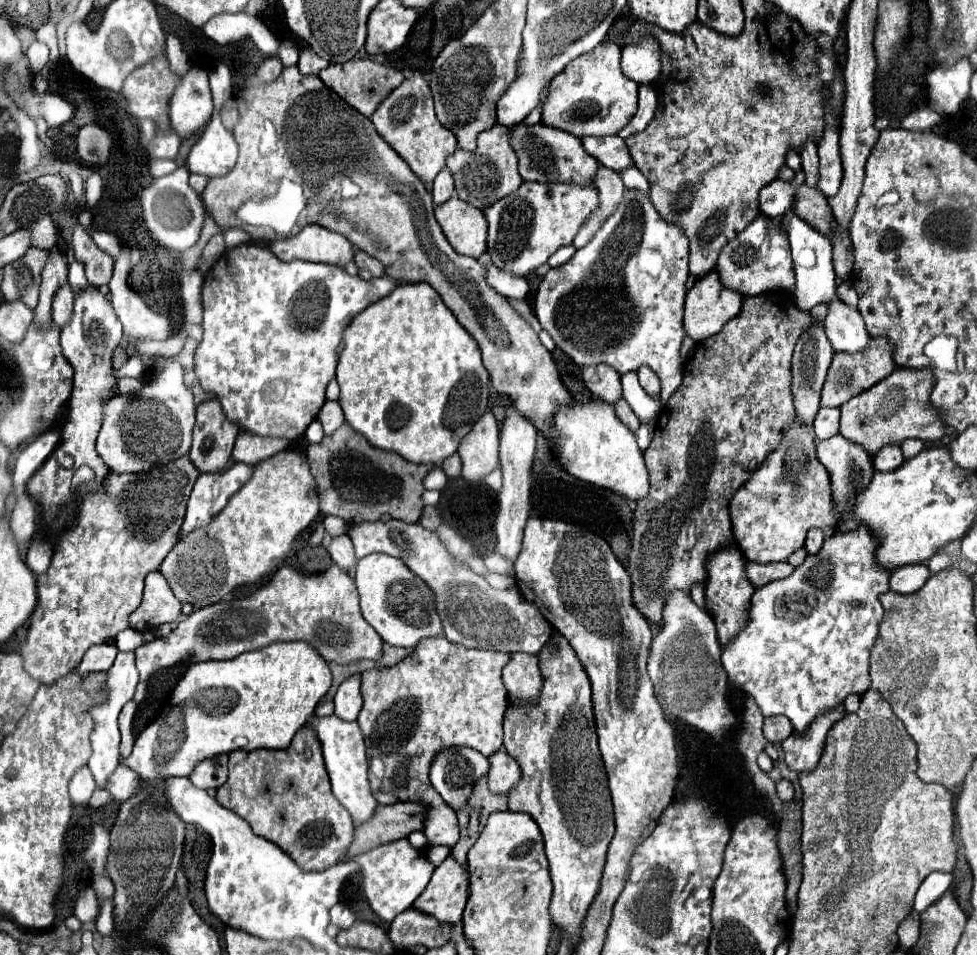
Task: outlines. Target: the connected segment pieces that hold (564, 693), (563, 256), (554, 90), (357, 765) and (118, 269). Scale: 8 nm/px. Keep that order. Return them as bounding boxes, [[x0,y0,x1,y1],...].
[[504,630,614,938],[548,246,576,268],[542,40,638,138],[306,714,378,826],[110,246,172,346]]

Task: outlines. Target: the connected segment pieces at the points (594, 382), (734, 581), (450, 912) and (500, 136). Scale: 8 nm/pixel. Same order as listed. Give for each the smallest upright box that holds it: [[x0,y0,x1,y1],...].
[[582,364,622,404],[706,544,754,644],[414,856,470,924],[446,124,522,210]]

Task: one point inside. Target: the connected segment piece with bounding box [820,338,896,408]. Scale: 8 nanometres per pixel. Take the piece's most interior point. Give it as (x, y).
(849, 374)

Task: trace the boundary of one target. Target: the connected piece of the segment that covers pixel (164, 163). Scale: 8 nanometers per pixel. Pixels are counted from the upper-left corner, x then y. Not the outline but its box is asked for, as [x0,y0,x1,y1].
[150,160,176,178]

